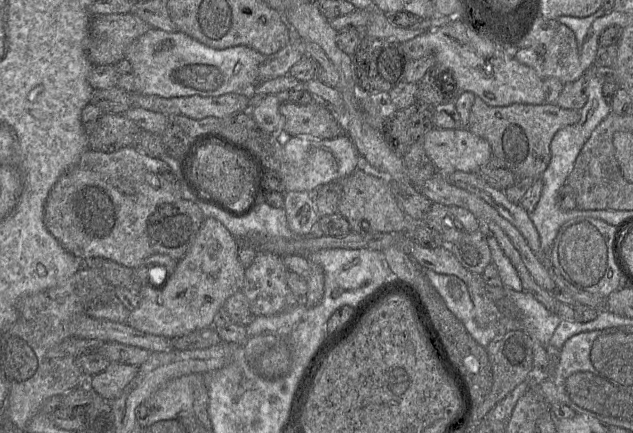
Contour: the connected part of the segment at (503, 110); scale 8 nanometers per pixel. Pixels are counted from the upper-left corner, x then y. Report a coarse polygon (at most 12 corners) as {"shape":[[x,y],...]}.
{"shape":[[476,96],[466,128],[518,178],[541,177],[556,132],[579,110],[492,107]]}

